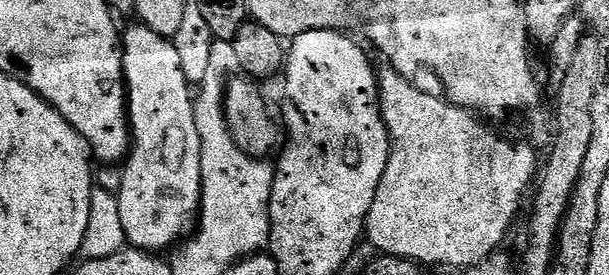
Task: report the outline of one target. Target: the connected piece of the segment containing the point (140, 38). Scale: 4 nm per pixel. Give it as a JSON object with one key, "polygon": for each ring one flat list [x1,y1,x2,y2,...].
{"polygon":[[135,25,121,32,120,42,131,141,130,153,121,168,122,175,120,171,120,182,116,187,120,205,120,225,124,225,129,246,151,253,162,253,165,252,165,247,173,248,195,230,202,205,200,133,196,129,192,84,185,79,176,45,160,33,152,33,152,29]]}

